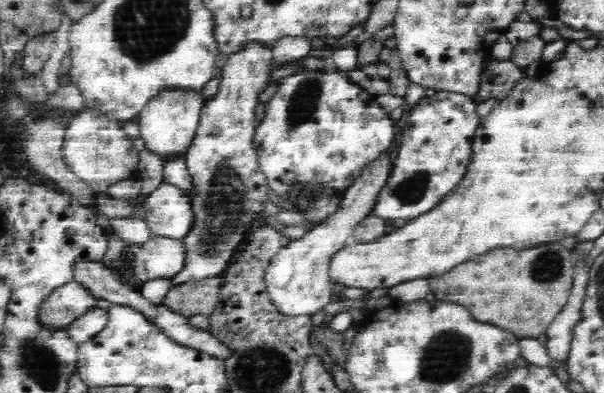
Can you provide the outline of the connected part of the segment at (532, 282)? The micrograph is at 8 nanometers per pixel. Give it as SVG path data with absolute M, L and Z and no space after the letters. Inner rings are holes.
M557 242L517 252L499 248L455 266L443 276L428 279L430 293L441 302L457 302L471 310L475 320L513 332L520 340L537 339L553 323L568 302L573 286L575 261L569 249Z

